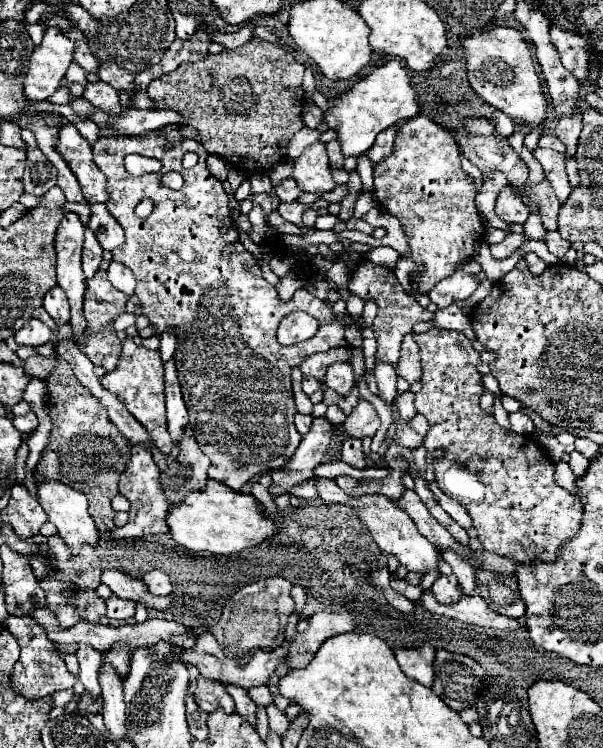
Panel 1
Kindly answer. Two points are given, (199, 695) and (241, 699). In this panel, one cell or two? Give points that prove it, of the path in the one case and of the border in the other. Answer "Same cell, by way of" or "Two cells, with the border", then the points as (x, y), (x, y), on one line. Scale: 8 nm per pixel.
Two cells, with the border (223, 683), (226, 692), (228, 692), (228, 694), (232, 697), (232, 700), (234, 700), (235, 713)

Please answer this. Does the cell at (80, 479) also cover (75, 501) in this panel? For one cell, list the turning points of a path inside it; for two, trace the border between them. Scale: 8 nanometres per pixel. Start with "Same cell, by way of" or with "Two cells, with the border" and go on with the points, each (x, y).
Two cells, with the border (38, 478), (60, 481), (62, 484), (67, 484), (86, 495), (89, 513), (98, 529), (100, 541)

